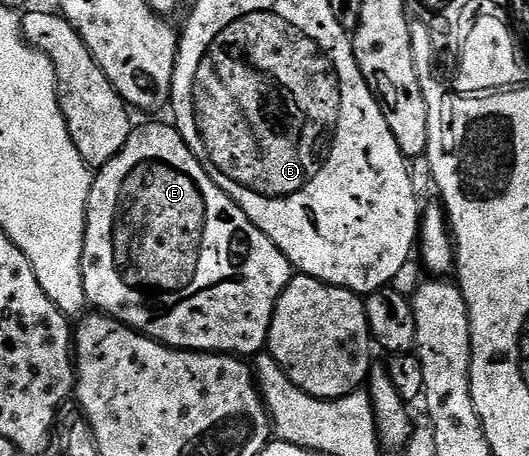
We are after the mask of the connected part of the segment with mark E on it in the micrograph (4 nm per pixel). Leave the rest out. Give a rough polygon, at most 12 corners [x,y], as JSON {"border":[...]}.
{"border":[[178,128],[94,175],[95,312],[257,356],[290,262]]}

